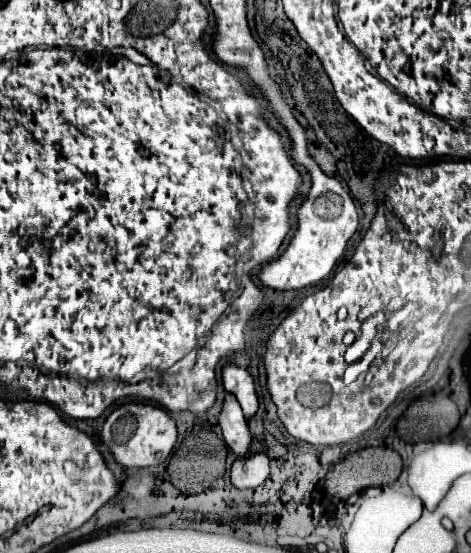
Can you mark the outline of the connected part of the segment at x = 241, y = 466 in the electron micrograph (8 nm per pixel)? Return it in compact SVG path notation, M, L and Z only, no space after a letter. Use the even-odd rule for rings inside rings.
M254 454L254 456L238 458L232 464L230 480L236 488L244 490L244 488L260 486L268 478L268 474L270 474L270 468L268 468L266 454Z

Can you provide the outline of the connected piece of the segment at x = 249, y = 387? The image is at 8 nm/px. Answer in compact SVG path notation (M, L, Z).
M228 364L222 370L222 382L226 392L234 394L236 400L240 402L244 416L252 418L258 410L258 396L256 396L256 386L254 386L254 378L240 366Z

